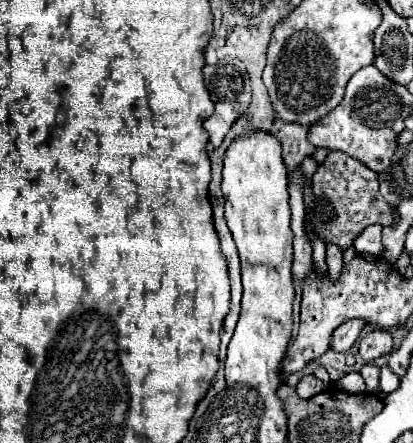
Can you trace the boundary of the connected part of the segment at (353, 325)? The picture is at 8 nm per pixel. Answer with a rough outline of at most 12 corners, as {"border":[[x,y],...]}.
{"border":[[348,319],[332,335],[332,349],[346,353],[360,331],[364,319]]}

